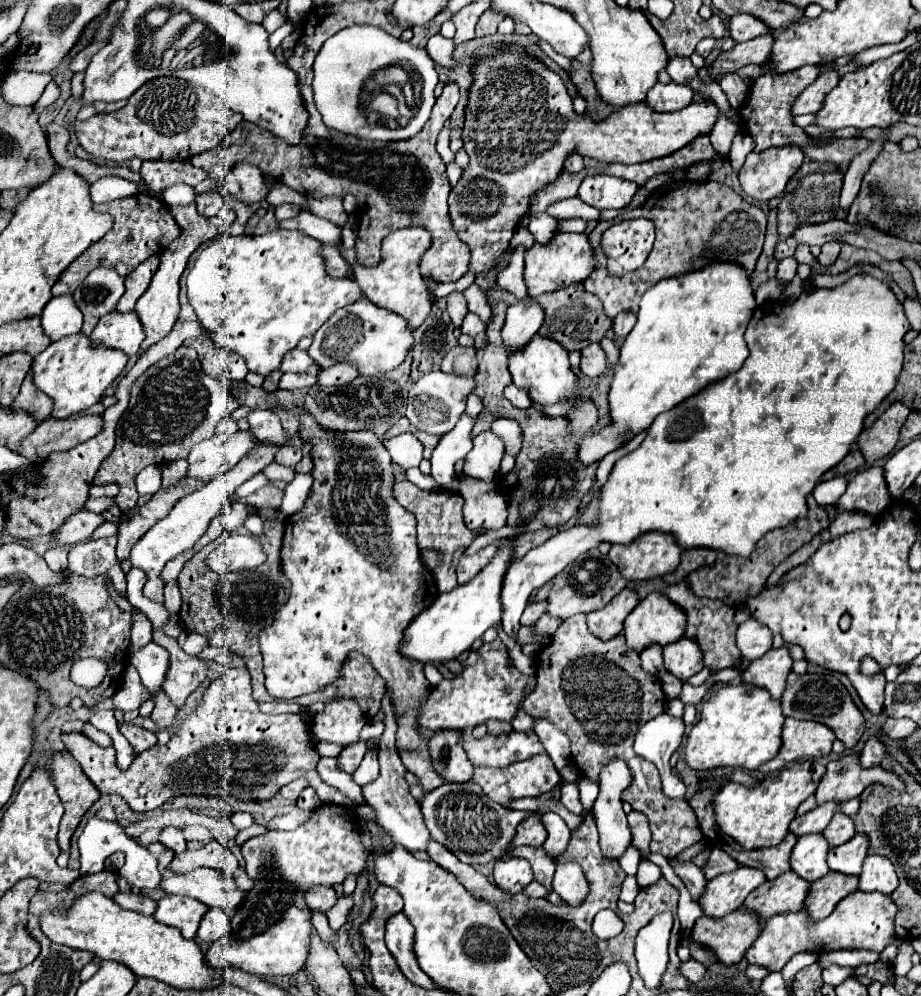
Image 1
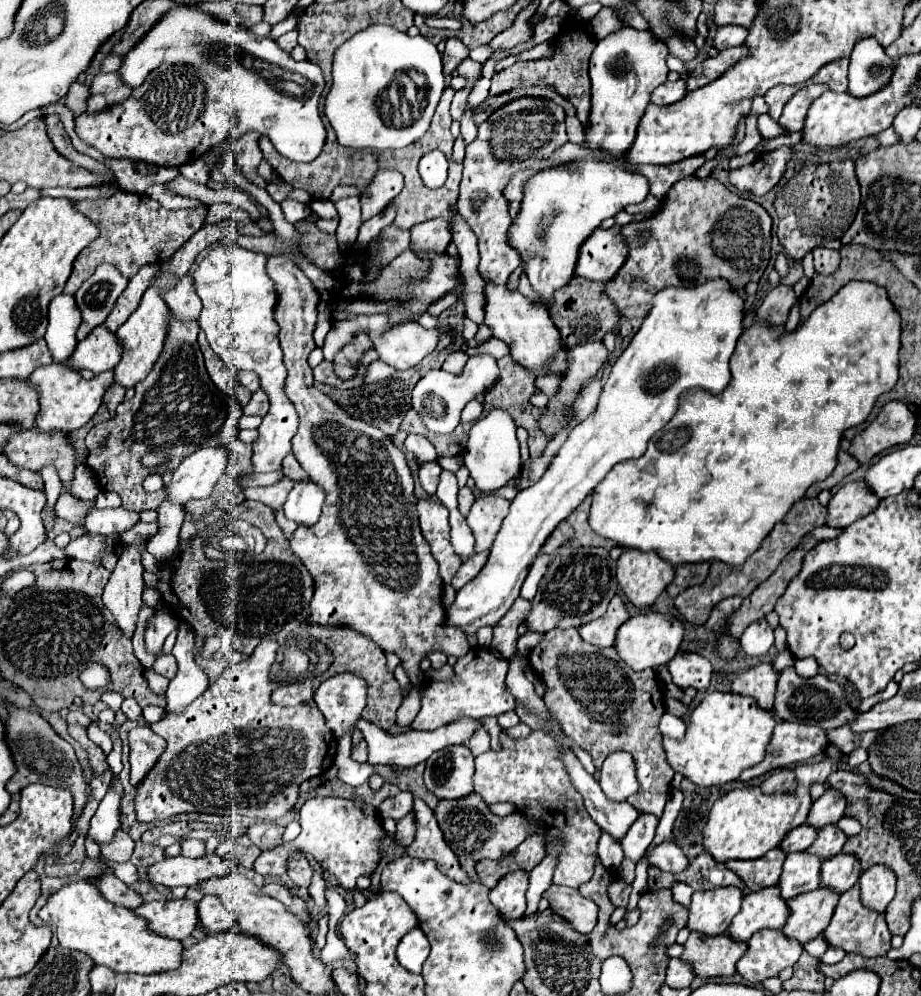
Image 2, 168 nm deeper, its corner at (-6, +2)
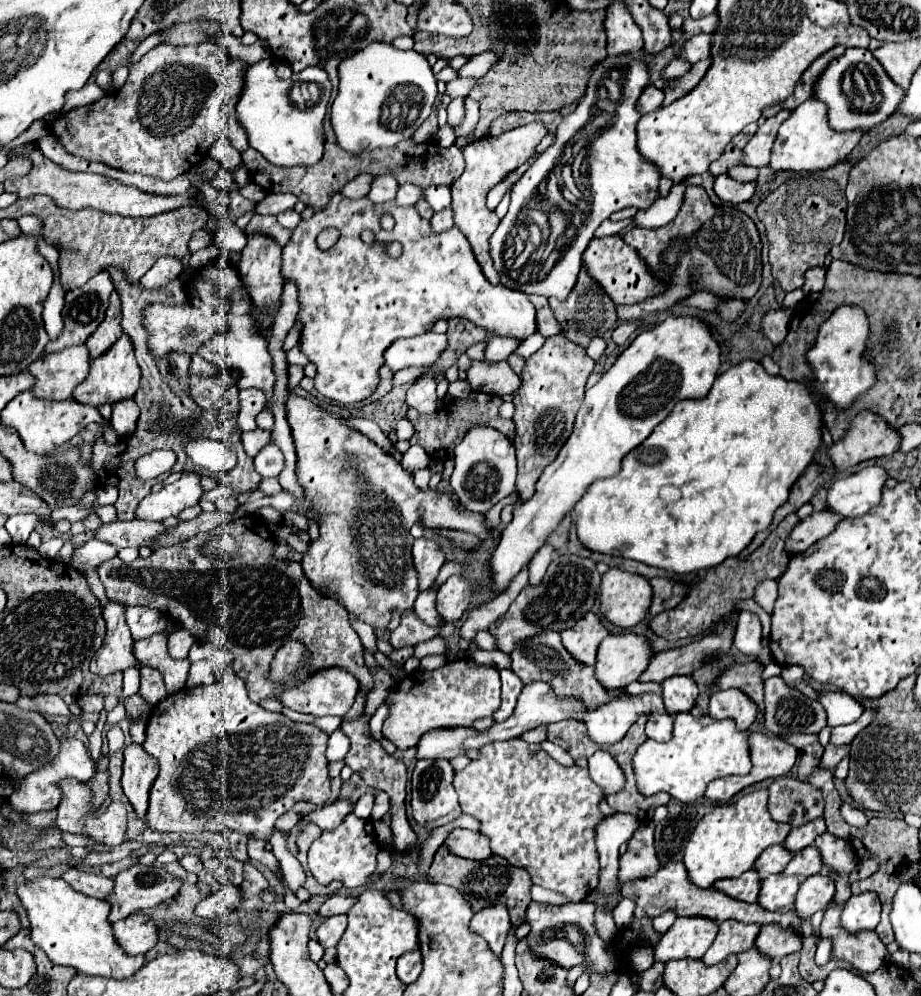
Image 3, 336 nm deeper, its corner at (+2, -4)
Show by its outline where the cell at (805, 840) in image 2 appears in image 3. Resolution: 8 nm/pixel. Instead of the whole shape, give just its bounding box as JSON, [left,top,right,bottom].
[754,844,794,880]

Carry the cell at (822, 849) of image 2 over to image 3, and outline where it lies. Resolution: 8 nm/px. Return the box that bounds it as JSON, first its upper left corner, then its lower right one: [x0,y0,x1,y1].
[784,846,822,878]

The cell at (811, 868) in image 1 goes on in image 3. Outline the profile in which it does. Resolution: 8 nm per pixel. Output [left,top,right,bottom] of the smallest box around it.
[758,874,800,912]

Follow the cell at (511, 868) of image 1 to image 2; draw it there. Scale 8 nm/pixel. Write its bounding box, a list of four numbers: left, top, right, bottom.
[490,872,530,920]

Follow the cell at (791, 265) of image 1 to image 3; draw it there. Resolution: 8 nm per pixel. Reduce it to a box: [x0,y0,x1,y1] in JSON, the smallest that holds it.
[762,310,792,344]

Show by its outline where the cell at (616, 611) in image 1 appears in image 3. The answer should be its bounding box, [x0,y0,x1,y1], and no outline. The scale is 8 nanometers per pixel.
[560,614,608,666]

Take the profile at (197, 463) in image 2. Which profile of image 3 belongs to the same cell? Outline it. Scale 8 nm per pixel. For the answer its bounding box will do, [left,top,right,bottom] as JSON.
[134,472,204,522]

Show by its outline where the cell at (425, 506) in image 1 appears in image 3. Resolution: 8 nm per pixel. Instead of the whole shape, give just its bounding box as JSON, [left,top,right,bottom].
[412,538,444,592]

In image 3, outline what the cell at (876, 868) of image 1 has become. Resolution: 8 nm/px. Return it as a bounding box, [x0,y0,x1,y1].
[840,892,880,934]

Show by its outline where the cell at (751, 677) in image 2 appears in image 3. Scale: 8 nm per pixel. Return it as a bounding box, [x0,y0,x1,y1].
[710,690,758,730]

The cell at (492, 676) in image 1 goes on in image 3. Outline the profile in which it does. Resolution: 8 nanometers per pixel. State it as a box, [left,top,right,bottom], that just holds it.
[382,658,500,750]

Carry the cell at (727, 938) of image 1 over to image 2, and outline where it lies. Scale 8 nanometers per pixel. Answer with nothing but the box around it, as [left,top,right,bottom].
[682,932,746,978]

